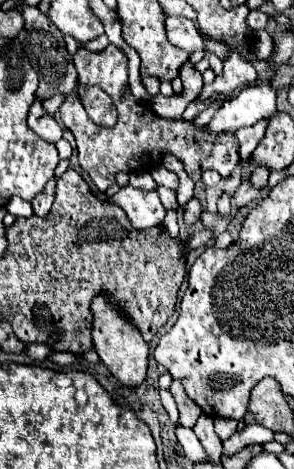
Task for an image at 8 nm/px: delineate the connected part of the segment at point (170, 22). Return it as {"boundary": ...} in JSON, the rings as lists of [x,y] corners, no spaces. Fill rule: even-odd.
{"boundary":[[[168,16],[165,20],[166,33],[170,43],[185,51],[202,46],[202,38],[194,28],[192,20],[182,16]]]}

